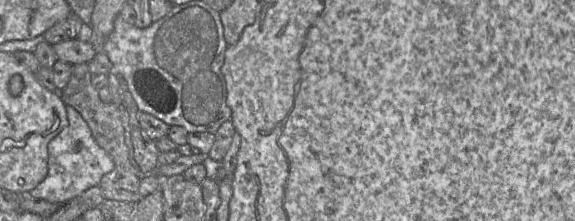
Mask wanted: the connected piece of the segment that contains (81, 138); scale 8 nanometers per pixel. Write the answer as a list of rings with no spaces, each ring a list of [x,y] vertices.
[[[66,105],[68,126],[48,143],[48,173],[29,193],[54,204],[65,204],[84,191],[99,186],[101,178],[115,167],[113,159],[94,139],[82,116]]]

